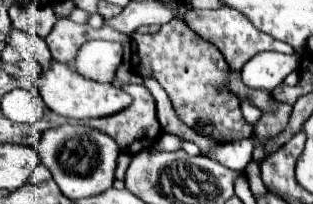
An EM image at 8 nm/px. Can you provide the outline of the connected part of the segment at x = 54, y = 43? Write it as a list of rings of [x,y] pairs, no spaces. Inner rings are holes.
[[[59,18],[53,26],[53,30],[49,32],[49,36],[45,38],[53,60],[63,62],[63,64],[71,64],[75,60],[75,54],[79,52],[79,48],[89,42],[89,40],[112,40],[117,42],[129,41],[130,37],[103,26],[99,30],[91,28],[89,24],[77,24],[71,22],[69,18]]]

